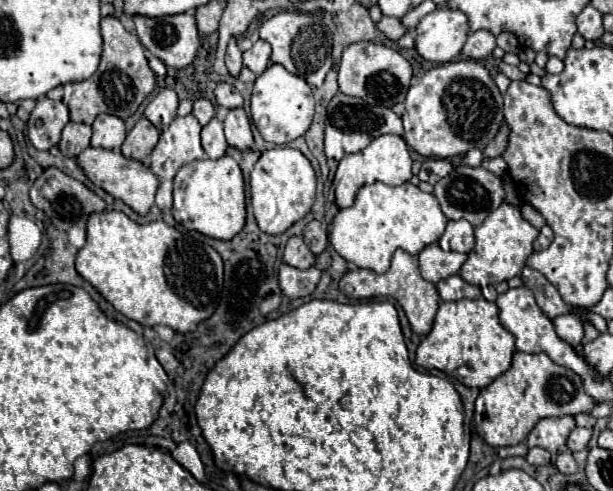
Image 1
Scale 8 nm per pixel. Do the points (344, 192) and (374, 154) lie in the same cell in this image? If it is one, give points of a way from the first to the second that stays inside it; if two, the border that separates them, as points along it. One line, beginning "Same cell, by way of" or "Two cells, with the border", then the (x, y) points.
Same cell, by way of (359, 172)

